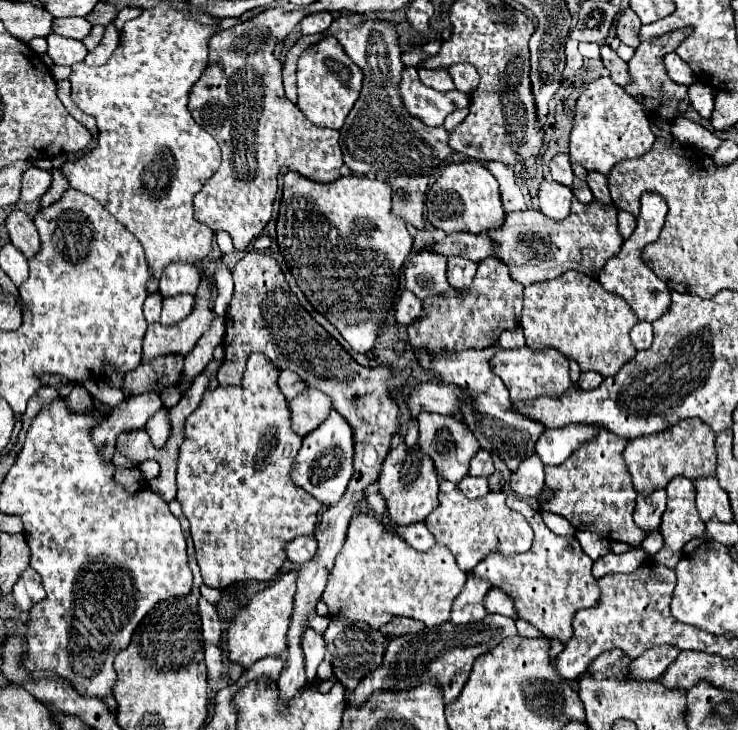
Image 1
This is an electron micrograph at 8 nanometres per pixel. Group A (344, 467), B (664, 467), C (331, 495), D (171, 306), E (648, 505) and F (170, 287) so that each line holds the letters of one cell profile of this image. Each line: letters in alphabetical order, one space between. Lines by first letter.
A C
B
D
E
F

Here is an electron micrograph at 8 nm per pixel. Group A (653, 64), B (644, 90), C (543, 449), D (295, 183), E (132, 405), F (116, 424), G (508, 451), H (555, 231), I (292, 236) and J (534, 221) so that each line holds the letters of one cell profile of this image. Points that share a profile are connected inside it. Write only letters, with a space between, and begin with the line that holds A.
A B
C
D I
E F
G
H J

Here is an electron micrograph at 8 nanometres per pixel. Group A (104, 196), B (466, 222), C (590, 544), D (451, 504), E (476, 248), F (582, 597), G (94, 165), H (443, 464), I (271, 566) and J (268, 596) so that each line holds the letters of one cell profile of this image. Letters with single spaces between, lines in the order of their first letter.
A G
B
C
D
E
F
H
I
J

